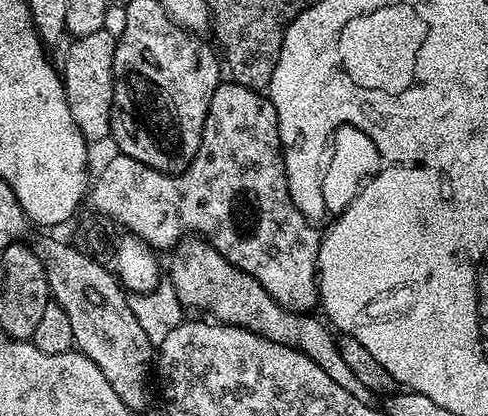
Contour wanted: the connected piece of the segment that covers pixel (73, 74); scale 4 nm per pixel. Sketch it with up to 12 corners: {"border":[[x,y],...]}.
{"border":[[104,29],[61,65],[69,112],[88,143],[111,138],[113,56]]}

